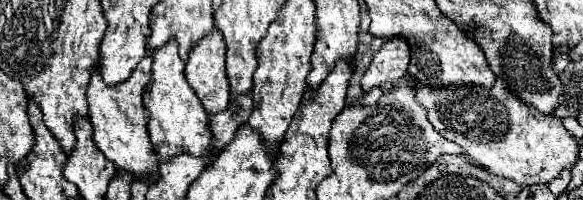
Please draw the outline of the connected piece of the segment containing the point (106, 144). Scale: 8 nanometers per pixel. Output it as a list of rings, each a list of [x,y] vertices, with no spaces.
[[[148,56],[136,66],[132,76],[116,86],[106,86],[98,72],[92,74],[88,84],[88,108],[90,108],[90,122],[94,128],[94,144],[104,152],[104,156],[114,162],[118,170],[124,170],[134,176],[136,182],[154,184],[158,180],[158,156],[150,142],[146,124],[148,124],[148,110],[144,106],[144,94],[150,84],[150,66],[152,62]]]

